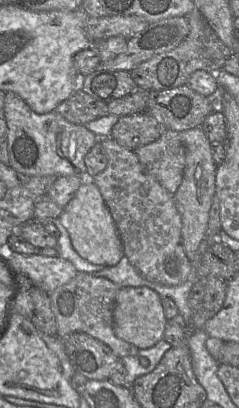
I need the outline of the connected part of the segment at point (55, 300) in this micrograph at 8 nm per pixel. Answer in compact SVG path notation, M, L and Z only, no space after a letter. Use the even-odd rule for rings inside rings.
M78 272L68 283L49 293L51 307L56 318L57 336L62 337L72 332L84 332L103 342L120 359L136 355L139 349L118 338L113 329L113 310L116 296L121 288L107 278Z

